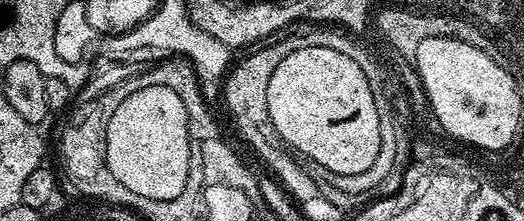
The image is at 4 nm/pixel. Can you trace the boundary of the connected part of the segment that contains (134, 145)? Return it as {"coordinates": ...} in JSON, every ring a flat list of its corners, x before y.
{"coordinates":[[147,86,124,98,106,127,106,158,113,177,147,198,171,200,180,195,188,180,188,120,180,95,165,86]]}

